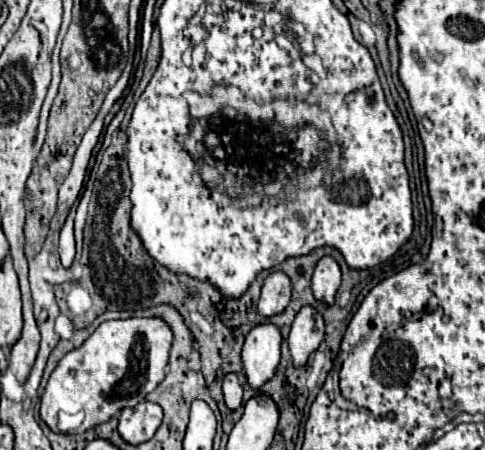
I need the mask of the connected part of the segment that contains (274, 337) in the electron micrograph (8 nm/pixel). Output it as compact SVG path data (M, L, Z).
M260 324L246 336L242 348L242 362L248 384L254 390L258 390L274 376L280 364L280 342L282 336L272 324Z

